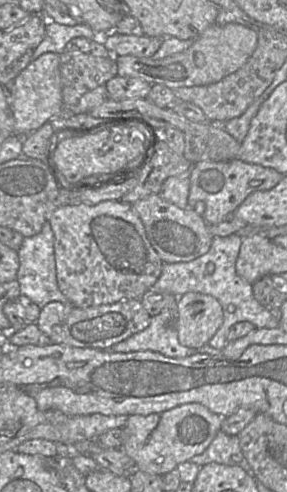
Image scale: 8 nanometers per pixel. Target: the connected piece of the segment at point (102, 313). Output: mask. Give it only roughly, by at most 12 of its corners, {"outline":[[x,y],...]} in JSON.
{"outline":[[140,299],[73,307],[52,344],[109,349],[146,329]]}

